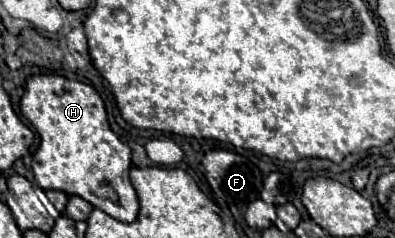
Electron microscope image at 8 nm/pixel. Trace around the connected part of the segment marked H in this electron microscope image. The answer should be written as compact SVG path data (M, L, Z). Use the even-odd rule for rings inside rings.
M34 74L26 80L20 112L40 134L40 146L32 156L34 183L38 187L76 194L120 222L136 220L140 206L128 178L131 149L110 130L104 102L90 84L54 74Z

